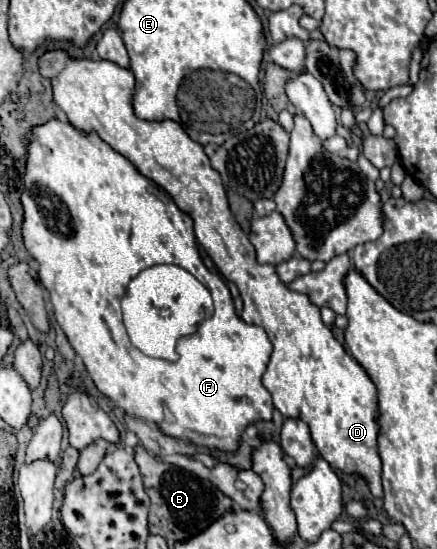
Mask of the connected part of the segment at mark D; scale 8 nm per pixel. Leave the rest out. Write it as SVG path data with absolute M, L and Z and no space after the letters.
M46 49L38 57L38 71L44 79L50 81L54 101L58 107L66 113L68 121L80 129L80 131L96 131L104 143L108 143L114 151L124 155L144 177L152 179L156 185L160 185L180 209L190 209L190 217L194 221L194 235L198 243L204 247L208 257L214 261L218 271L222 273L224 279L236 283L240 297L244 301L244 309L240 319L258 325L266 331L274 351L270 355L268 367L262 375L264 387L270 391L274 407L284 415L292 419L302 419L310 431L312 431L312 441L318 449L318 455L324 457L330 467L342 471L342 473L356 473L360 475L368 487L370 493L378 499L382 499L382 461L378 455L378 433L380 433L380 423L378 423L378 395L372 379L368 377L366 369L350 355L346 349L336 341L332 331L322 323L320 317L320 307L316 307L310 297L304 293L290 291L278 277L276 269L272 265L262 265L256 261L254 247L248 241L246 233L240 229L240 225L234 221L228 201L226 201L226 191L222 187L220 175L212 169L204 149L200 143L192 141L188 133L176 123L166 119L162 125L156 121L144 121L138 119L132 111L132 95L134 95L134 73L130 69L124 69L112 61L92 61L92 59L78 59L68 55L66 49Z

